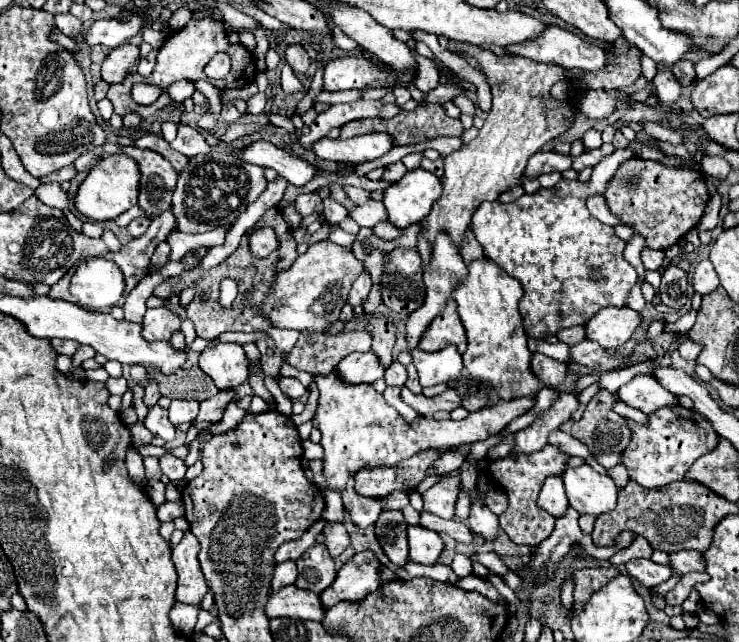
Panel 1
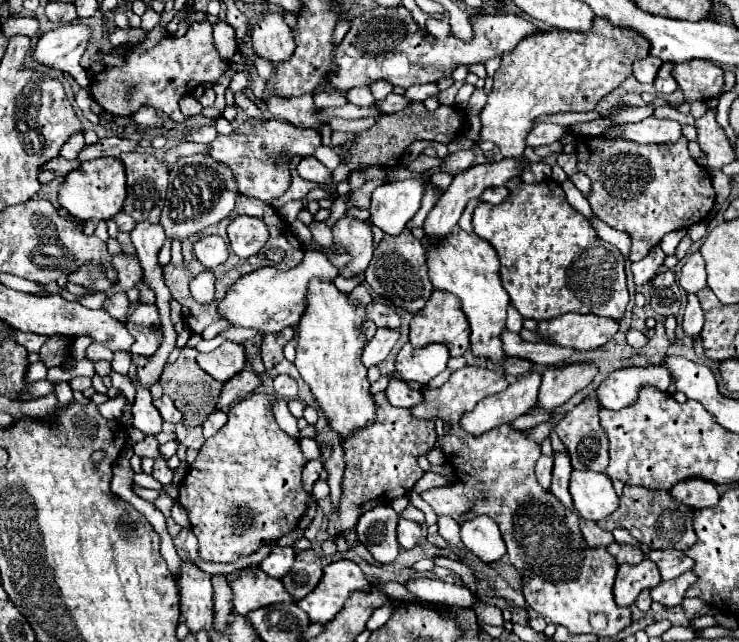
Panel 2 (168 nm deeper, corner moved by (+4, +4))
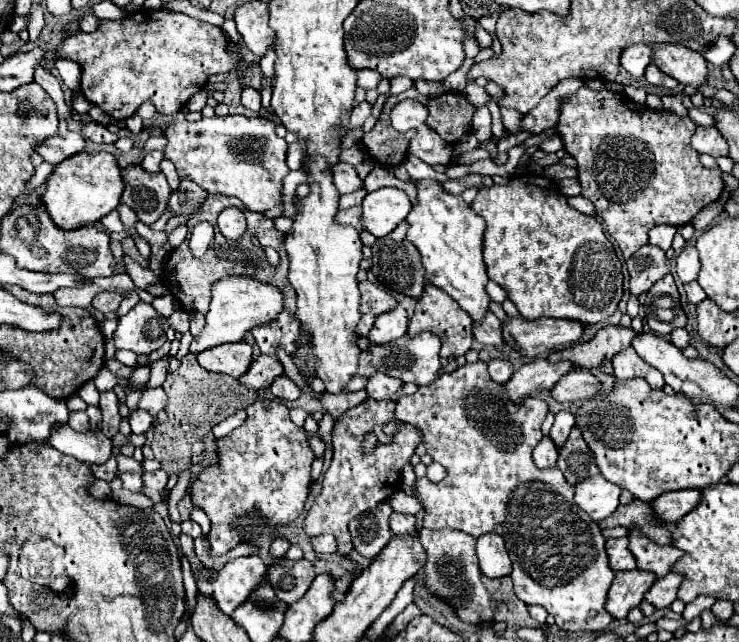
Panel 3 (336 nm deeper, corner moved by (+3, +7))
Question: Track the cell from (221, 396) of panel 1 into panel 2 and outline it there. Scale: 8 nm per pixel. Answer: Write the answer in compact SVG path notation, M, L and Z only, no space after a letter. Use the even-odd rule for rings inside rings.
M252 369L240 371L236 377L232 377L230 381L226 381L222 385L222 391L218 395L216 407L222 409L222 407L228 407L228 405L232 405L232 403L248 397L258 385L260 385L260 377Z

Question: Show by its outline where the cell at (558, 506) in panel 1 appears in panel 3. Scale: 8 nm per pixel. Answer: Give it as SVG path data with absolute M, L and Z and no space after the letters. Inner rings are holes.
M545 436L537 444L537 448L533 450L533 460L535 460L535 464L539 468L551 468L557 462L557 454L559 454L559 450L557 450L555 442L551 440L551 436Z

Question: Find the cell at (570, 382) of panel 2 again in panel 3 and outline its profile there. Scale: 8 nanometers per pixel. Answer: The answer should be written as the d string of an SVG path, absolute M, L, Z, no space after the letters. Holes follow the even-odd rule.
M603 326L589 342L573 344L569 348L557 350L549 354L549 360L571 360L579 368L597 368L597 362L603 362L605 358L613 358L617 352L627 348L633 340L633 328L623 326Z

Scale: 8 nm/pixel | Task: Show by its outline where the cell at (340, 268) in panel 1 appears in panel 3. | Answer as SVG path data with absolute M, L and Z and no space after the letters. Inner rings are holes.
M225 276L213 284L213 298L209 304L209 312L205 314L205 326L199 332L199 336L193 338L189 352L199 354L219 344L241 342L245 332L249 332L253 326L271 322L281 312L281 306L283 306L283 294L271 284L263 284L247 276Z

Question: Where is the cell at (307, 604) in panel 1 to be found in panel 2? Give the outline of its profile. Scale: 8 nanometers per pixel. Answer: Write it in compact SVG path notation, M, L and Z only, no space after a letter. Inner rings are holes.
M264 571L242 575L238 581L232 583L234 605L232 609L246 615L250 611L278 605L278 603L294 603L292 595L284 589L280 579L268 577Z

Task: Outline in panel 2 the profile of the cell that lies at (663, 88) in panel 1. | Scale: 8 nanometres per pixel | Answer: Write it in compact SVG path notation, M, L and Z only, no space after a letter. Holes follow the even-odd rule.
M646 57L642 61L636 61L634 63L634 77L640 83L654 83L660 65L662 65L662 61L656 61L656 57Z

